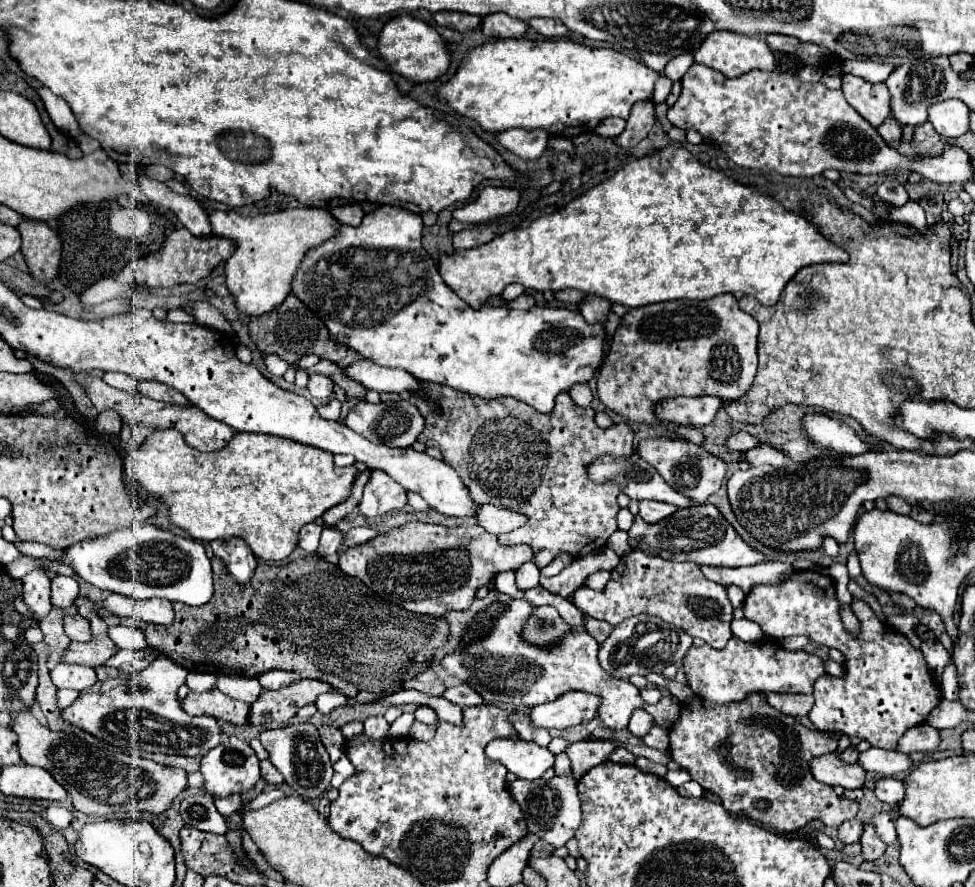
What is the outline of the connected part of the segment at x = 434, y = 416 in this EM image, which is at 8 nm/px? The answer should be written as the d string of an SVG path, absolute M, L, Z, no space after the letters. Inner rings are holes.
M422 382L422 388L428 394L428 400L406 392L398 396L382 394L382 400L386 402L388 398L402 398L412 402L420 410L426 420L426 426L424 432L418 436L418 442L422 442L424 446L434 446L442 452L444 462L458 472L458 476L470 490L474 502L488 502L500 508L522 512L528 518L528 522L522 528L516 528L512 534L498 534L500 544L528 544L534 552L532 562L538 568L548 566L560 554L582 558L606 546L608 536L618 530L616 512L620 506L616 504L616 496L620 494L620 488L616 484L594 484L586 476L586 464L606 452L616 456L628 456L634 450L632 430L628 424L614 424L608 430L598 428L594 422L594 410L576 406L568 392L558 394L556 406L550 414L542 414L528 404L510 398L486 400L482 396L472 396L468 392L452 390L450 386L430 382ZM434 406L440 406L440 412L436 412Z

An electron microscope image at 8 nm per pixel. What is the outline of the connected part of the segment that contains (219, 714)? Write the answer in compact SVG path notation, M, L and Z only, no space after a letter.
M212 690L212 692L204 692L204 694L188 692L188 696L182 700L182 710L190 716L206 714L216 720L226 720L230 724L244 726L244 724L248 724L250 706L242 704L238 700L232 700L230 696L226 696L218 690Z

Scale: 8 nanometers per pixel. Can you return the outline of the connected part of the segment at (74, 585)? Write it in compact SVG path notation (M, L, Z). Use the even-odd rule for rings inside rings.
M56 576L52 580L52 606L54 608L68 608L78 598L78 582L68 576Z

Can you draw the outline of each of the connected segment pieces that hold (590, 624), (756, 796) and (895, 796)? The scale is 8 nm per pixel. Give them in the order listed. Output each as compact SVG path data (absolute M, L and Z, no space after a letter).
M584 616L584 620L586 620L586 630L596 638L598 644L602 644L610 636L610 632L612 632L610 624L600 622L600 620L588 620L588 616Z
M760 694L724 706L714 706L708 700L696 698L692 704L682 706L680 718L674 722L674 728L670 728L670 756L692 776L692 780L704 790L720 796L728 812L762 822L776 832L796 832L810 820L822 820L826 826L838 828L842 822L856 818L858 802L838 796L832 786L818 784L808 770L810 758L834 752L836 746L838 738L830 738L828 732L808 730L792 716L782 716L782 712L770 708Z
M880 778L876 780L876 786L874 786L874 794L882 800L882 802L888 802L888 804L898 804L898 800L902 800L904 796L904 788L902 788L902 782L896 780L896 778Z

